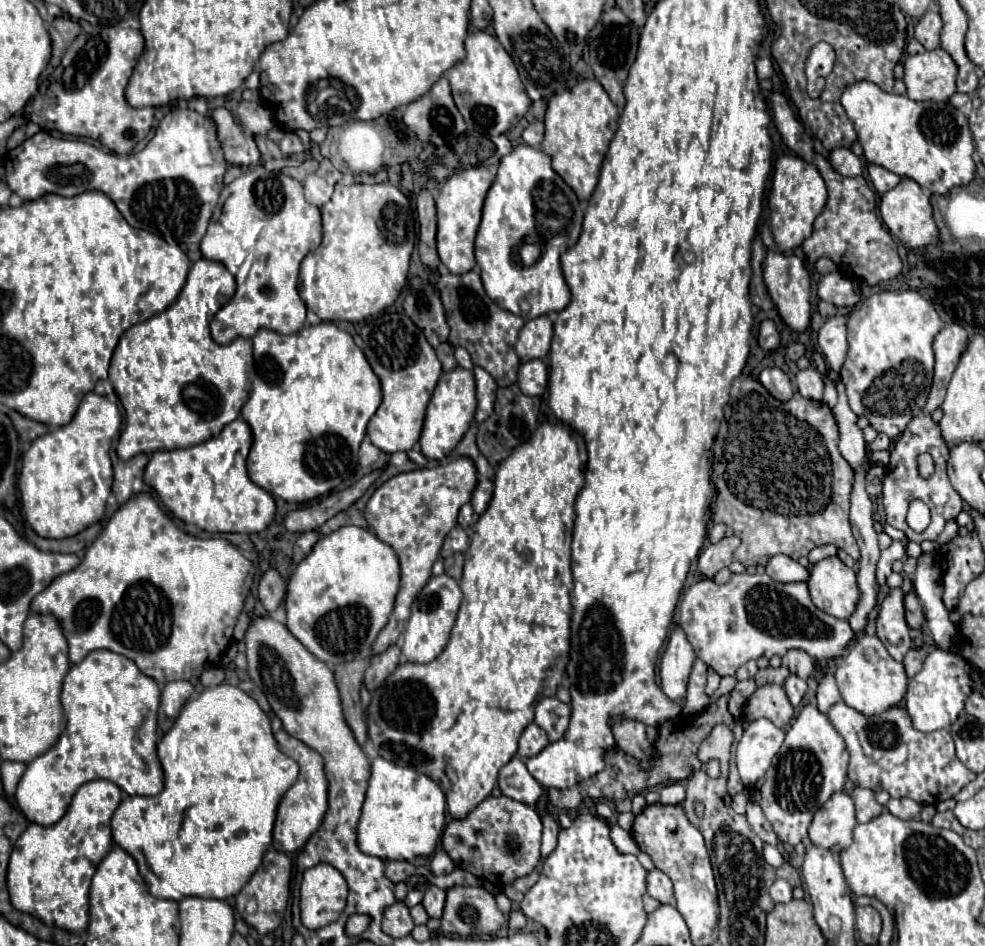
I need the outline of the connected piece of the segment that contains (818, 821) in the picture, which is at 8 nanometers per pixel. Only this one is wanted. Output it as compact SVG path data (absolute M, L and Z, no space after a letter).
M838 791L816 811L808 835L814 845L840 853L852 843L854 825L854 801L848 793Z

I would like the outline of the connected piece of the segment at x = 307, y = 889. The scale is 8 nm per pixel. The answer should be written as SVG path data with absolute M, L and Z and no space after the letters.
M316 865L304 871L300 893L322 893L324 927L340 917L346 907L348 885L332 865Z

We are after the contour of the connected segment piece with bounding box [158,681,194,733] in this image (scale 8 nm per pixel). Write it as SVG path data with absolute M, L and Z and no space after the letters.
M170 681L162 689L162 701L160 701L160 711L158 711L158 727L160 731L170 731L170 725L174 725L182 705L190 699L194 693L194 687L190 681Z

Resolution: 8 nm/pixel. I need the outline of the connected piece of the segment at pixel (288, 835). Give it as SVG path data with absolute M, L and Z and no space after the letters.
M284 729L276 733L276 741L280 749L292 757L300 765L300 775L298 781L286 791L284 799L280 801L278 813L276 813L276 823L274 823L274 849L282 853L294 853L306 845L310 835L320 827L326 809L328 809L328 779L324 773L324 759L320 753L298 741L296 737L288 735Z

